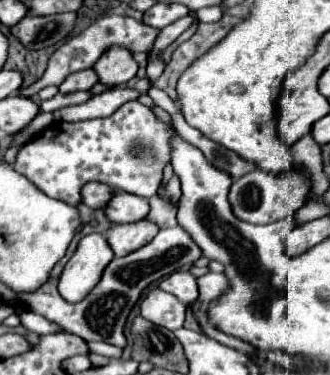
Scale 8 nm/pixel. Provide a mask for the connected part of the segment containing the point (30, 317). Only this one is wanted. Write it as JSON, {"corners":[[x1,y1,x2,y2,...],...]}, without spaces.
{"corners":[[25,310,25,312,21,312,19,316,21,316,21,324,23,324,27,330,37,332,39,336,43,336,43,334,53,334,53,332,63,332,63,328,61,328,59,324,49,322,47,318,43,318,43,316,39,316,39,314,31,312,31,310]]}

